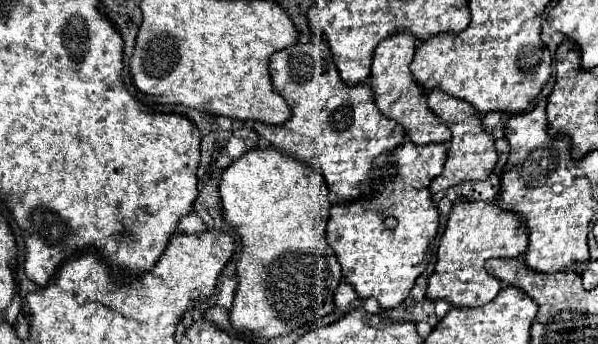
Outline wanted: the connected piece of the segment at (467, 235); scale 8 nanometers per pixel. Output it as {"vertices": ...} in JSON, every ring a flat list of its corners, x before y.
{"vertices":[[458,201,448,217,446,229,440,239,438,259,434,273,428,279,426,299,446,301,458,307,478,307,492,301,500,291,500,281,486,273,484,263,490,257,514,259,528,247,528,229,524,221,494,203,462,203]]}

